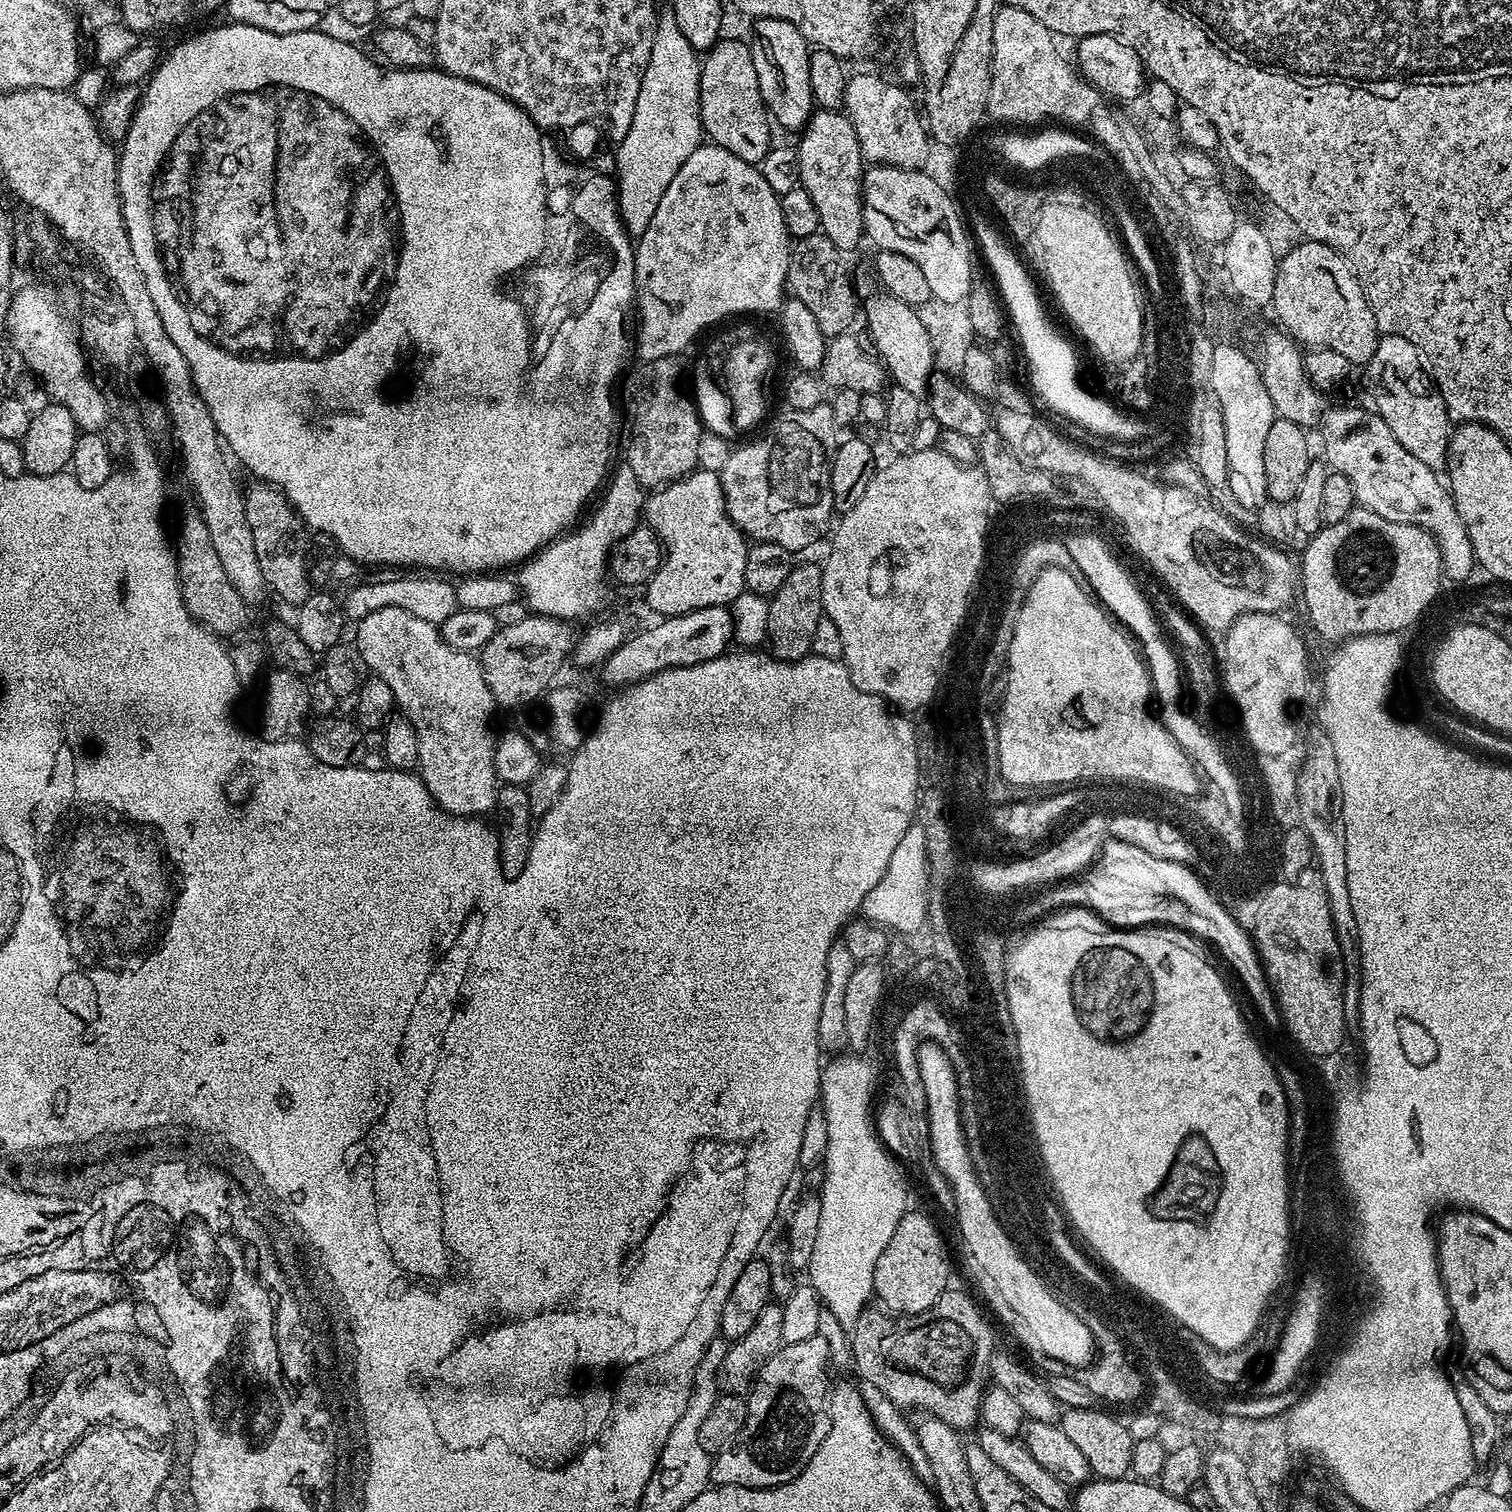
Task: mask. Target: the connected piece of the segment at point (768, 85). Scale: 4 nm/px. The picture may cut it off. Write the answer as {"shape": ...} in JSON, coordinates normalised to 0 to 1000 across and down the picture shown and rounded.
{"shape":[[[502,12],[499,16],[500,27],[497,27],[496,31],[505,71],[514,83],[516,81],[517,84],[522,85],[524,89],[528,88],[534,85],[538,73],[536,58],[537,34],[534,26],[529,22],[528,17],[517,15],[517,12]]]}

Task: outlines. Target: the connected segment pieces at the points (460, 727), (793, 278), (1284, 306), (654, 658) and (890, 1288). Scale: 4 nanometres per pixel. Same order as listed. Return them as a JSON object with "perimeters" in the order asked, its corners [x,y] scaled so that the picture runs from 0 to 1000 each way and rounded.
{"perimeters":[[[[256,401],[249,403],[247,405],[243,406],[242,409],[238,410],[235,413],[235,415],[235,423],[234,423],[234,427],[237,433],[239,433],[239,437],[241,442],[248,449],[255,451],[255,454],[258,454],[258,456],[261,458],[261,462],[262,462],[262,468],[264,469],[268,476],[272,478],[276,485],[276,513],[280,516],[283,524],[288,529],[288,532],[293,537],[298,538],[298,540],[317,541],[321,539],[319,537],[325,538],[328,534],[328,524],[329,523],[329,514],[328,507],[327,507],[329,484],[325,482],[325,473],[329,471],[329,466],[327,462],[325,461],[325,455],[322,453],[321,448],[319,447],[319,441],[317,436],[313,432],[300,430],[300,427],[298,427],[291,421],[291,416],[289,413],[281,411],[279,409],[276,409],[272,406],[269,405],[265,401]]],[[[544,155],[526,159],[522,167],[521,190],[523,195],[530,198],[536,208],[541,210],[541,218],[544,218],[546,224],[559,222],[566,209],[567,212],[566,190],[563,188],[563,183],[558,172],[560,172],[559,167]]],[[[864,157],[859,160],[860,161],[856,162],[850,169],[849,167],[844,175],[840,204],[847,211],[846,216],[860,228],[879,230],[888,234],[892,241],[904,242],[914,220],[909,213],[909,205],[897,179],[893,173],[880,162]]],[[[476,399],[460,402],[453,407],[440,407],[435,409],[435,413],[432,415],[429,415],[421,421],[416,420],[412,426],[401,434],[396,445],[405,456],[409,456],[416,452],[423,452],[424,450],[434,447],[441,442],[470,438],[479,433],[485,425],[484,405],[483,401]]],[[[599,801],[598,804],[594,808],[594,813],[591,813],[591,819],[586,821],[586,827],[583,827],[583,832],[581,832],[581,837],[578,837],[578,851],[577,854],[579,859],[583,860],[590,868],[596,868],[598,872],[605,872],[609,869],[613,869],[620,861],[620,858],[628,851],[627,843],[630,839],[627,837],[627,825],[619,813],[619,810],[614,804],[608,802]]]]}

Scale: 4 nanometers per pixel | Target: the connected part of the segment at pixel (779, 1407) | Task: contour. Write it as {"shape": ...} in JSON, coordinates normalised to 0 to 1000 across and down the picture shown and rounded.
{"shape":[[[545,882],[516,892],[494,921],[495,937],[489,950],[472,965],[470,981],[514,984],[528,978],[548,947],[548,905],[549,886]]]}

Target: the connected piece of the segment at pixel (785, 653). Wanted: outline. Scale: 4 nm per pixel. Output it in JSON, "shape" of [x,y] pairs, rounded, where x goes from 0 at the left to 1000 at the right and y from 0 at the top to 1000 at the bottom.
{"shape":[[[540,373],[524,375],[517,389],[509,394],[507,425],[510,433],[521,438],[529,437],[536,432],[539,416],[545,408],[544,398],[544,376]]]}

